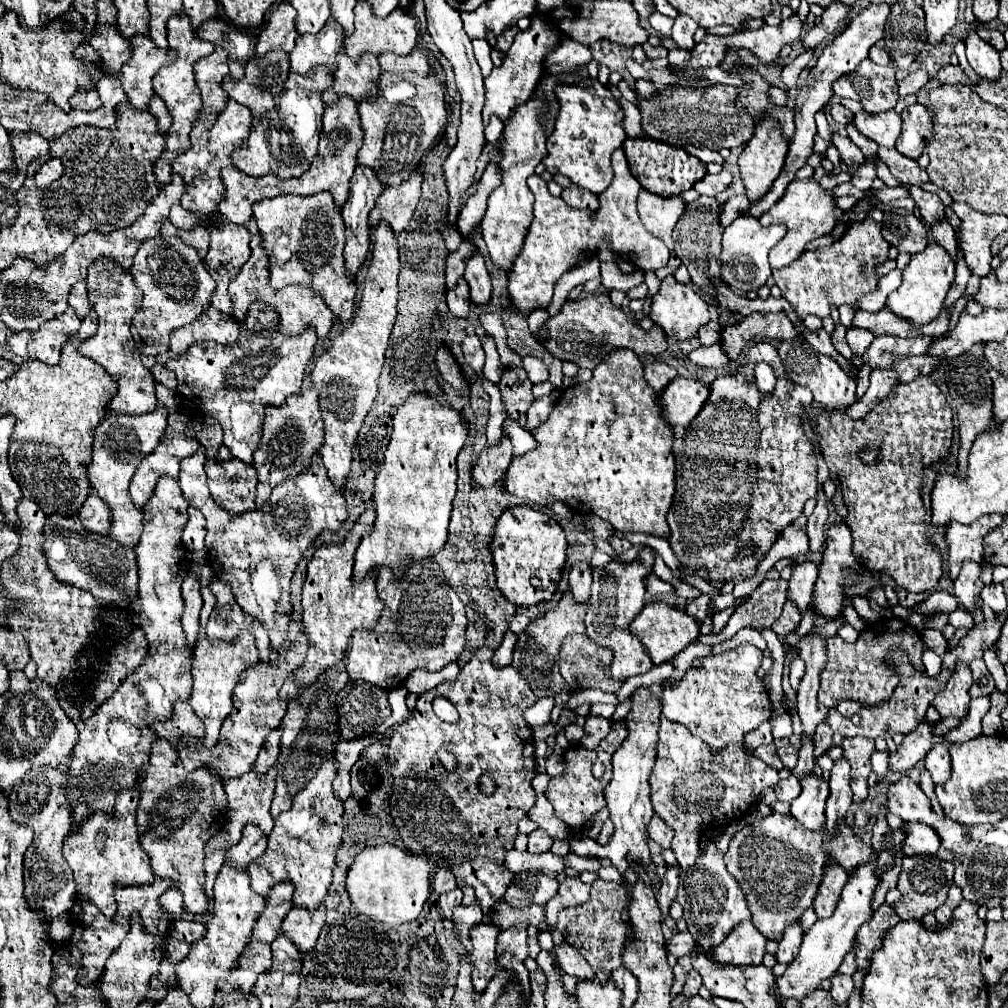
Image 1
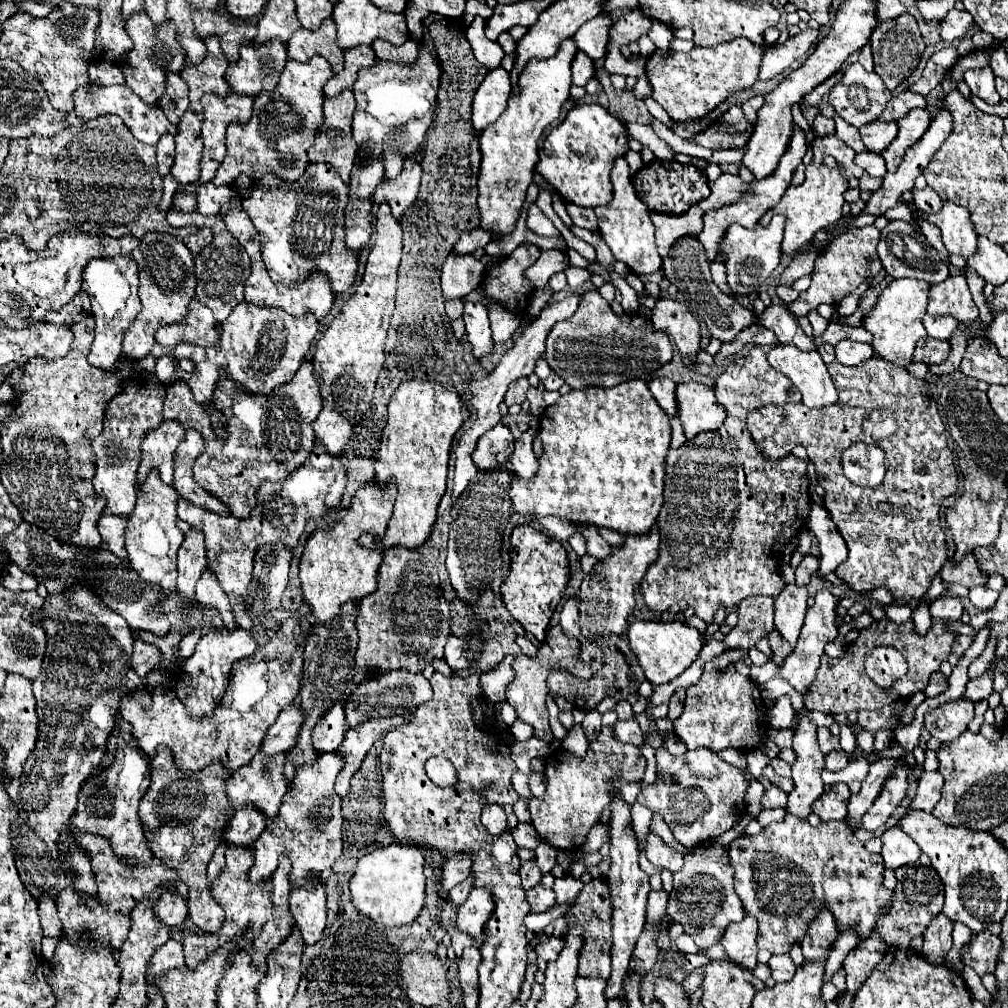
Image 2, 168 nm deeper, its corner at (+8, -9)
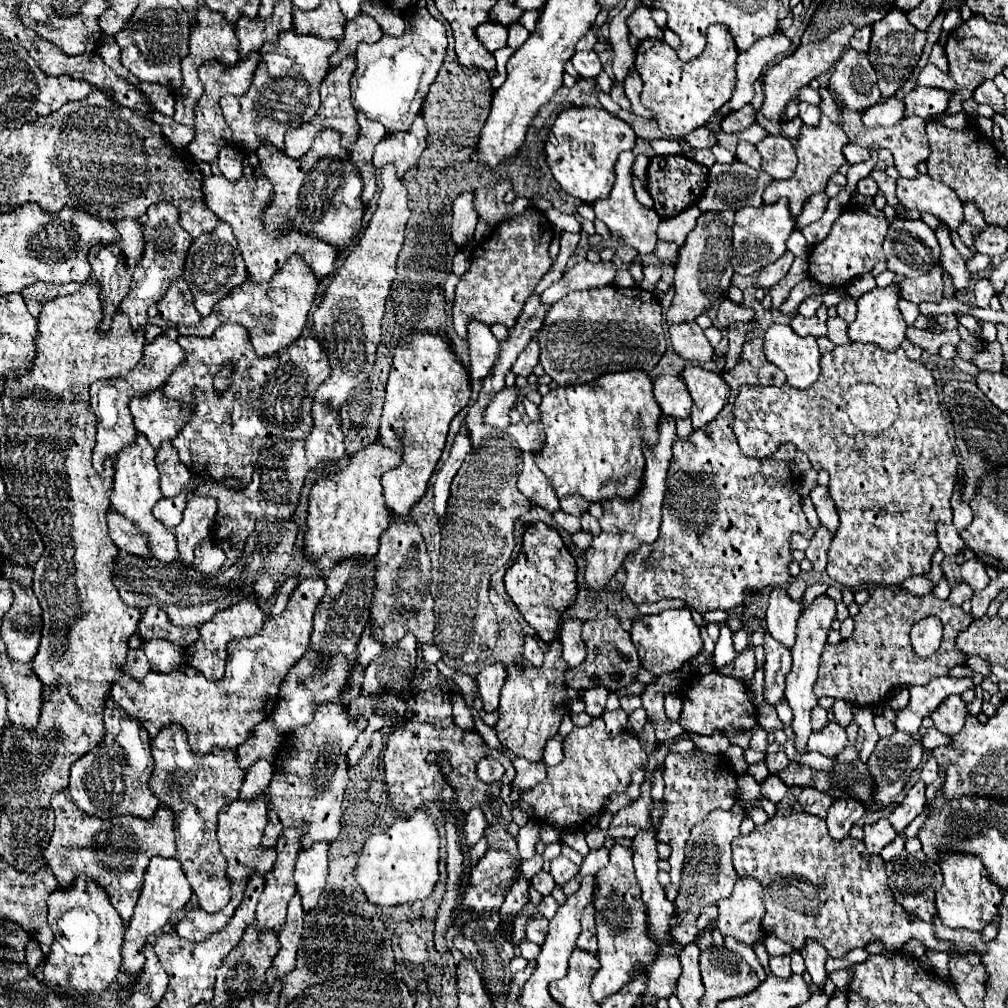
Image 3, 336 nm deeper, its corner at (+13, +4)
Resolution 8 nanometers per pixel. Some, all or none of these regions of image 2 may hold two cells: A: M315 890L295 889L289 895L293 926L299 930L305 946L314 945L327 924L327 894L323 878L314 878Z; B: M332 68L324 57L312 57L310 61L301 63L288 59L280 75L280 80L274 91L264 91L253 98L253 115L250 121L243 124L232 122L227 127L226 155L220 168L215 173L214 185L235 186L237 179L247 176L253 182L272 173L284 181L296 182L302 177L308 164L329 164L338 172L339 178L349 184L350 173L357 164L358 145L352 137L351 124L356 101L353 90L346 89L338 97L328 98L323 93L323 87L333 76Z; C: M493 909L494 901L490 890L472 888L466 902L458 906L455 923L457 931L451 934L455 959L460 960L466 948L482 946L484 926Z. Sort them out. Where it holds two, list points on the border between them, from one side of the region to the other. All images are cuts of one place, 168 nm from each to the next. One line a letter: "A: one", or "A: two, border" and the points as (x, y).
A: one
B: two, border (325, 97), (322, 103), (323, 121), (316, 129), (314, 140), (306, 153), (309, 163)
C: two, border (457, 930), (473, 938), (482, 938)

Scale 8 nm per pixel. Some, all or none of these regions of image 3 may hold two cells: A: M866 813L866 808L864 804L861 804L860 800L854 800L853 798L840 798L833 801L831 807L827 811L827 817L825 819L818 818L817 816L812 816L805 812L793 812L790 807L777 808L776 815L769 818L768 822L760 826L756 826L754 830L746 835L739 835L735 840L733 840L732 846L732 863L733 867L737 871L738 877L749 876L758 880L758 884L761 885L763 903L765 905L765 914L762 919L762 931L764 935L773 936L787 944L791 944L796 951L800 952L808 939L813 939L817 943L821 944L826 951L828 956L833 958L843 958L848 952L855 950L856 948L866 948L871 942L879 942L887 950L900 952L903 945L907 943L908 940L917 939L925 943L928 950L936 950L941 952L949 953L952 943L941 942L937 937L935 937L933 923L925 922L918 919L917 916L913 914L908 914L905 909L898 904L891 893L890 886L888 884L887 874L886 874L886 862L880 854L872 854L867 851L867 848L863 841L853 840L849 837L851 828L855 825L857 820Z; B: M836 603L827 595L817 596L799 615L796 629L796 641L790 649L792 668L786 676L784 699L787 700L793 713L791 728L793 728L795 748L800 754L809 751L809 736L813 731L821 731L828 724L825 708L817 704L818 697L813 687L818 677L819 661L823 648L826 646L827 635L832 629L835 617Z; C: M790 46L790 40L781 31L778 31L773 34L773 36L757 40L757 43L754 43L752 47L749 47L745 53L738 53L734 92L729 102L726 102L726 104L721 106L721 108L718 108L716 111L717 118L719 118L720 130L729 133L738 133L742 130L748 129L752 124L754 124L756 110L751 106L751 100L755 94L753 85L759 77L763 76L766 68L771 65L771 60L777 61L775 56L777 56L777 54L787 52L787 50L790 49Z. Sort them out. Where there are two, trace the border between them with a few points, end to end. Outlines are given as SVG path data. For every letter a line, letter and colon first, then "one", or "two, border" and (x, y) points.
A: two, border (824, 819), (826, 829), (833, 838), (840, 840), (843, 837), (848, 837)
B: two, border (818, 705), (811, 710), (809, 715), (810, 727), (813, 730)
C: two, border (750, 103), (746, 103), (736, 111), (731, 111), (720, 123)

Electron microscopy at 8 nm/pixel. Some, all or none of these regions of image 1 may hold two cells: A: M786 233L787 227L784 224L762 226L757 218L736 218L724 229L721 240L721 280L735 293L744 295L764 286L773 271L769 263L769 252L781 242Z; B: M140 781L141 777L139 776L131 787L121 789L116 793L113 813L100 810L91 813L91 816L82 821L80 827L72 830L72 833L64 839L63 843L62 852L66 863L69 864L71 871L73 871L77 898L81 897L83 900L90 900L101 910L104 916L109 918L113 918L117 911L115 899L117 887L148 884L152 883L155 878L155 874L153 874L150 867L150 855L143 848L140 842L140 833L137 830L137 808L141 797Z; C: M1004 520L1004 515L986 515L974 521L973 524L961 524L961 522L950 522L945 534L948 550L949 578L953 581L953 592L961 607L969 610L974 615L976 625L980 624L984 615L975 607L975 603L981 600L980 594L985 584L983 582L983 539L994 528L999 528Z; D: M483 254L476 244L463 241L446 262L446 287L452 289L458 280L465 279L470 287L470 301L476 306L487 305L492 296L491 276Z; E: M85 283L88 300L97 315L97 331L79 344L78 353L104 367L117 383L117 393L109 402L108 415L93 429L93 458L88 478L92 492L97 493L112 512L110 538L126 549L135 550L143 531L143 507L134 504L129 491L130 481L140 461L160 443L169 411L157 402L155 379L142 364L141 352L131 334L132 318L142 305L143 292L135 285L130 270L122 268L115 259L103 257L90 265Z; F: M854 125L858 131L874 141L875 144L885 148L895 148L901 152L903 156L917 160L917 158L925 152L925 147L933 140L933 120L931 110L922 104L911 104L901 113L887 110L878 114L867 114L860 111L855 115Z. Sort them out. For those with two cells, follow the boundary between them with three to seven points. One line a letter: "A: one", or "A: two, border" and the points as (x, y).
A: one
B: one
C: two, border (982, 562), (968, 558), (961, 565), (953, 580)
D: two, border (479, 251), (465, 263), (462, 274), (463, 278)
E: two, border (157, 402), (151, 411), (145, 413), (108, 414)
F: two, border (901, 113), (900, 132), (894, 144), (895, 146)

